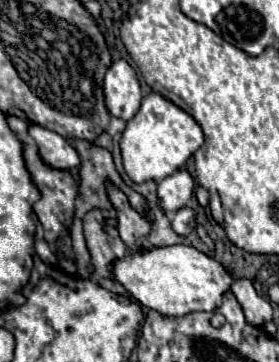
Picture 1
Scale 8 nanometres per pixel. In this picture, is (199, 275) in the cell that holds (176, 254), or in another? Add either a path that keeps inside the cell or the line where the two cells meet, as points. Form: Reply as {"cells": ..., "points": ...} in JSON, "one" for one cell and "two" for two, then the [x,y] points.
{"cells":"one","points":[[185,266]]}

